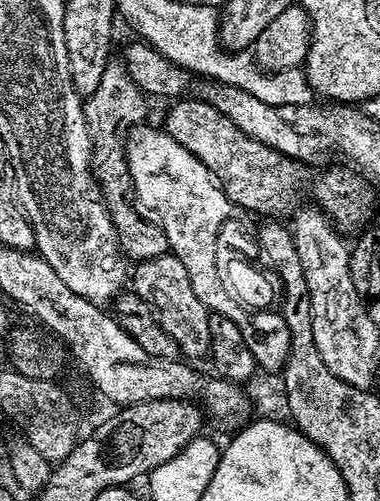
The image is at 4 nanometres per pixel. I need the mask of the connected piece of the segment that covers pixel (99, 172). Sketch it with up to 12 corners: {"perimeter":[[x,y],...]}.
{"perimeter":[[110,62],[82,106],[90,168],[118,247],[134,262],[168,252],[145,220],[126,137],[145,121],[146,93]]}

